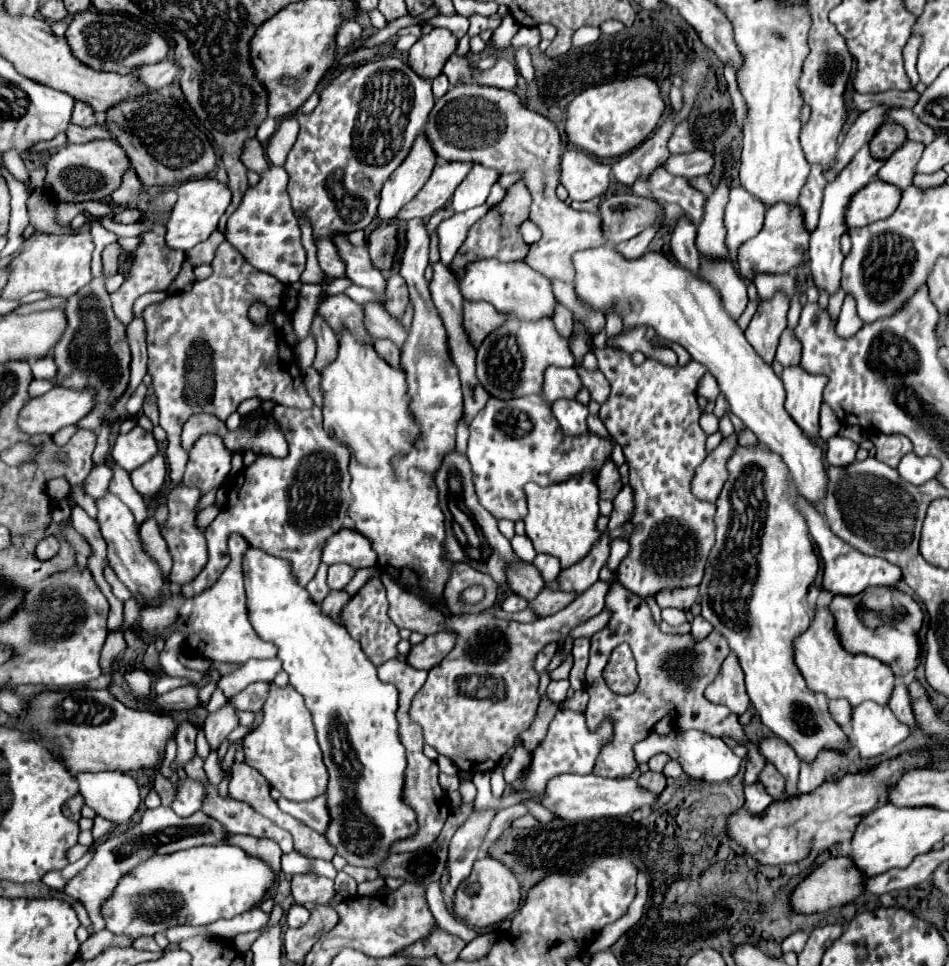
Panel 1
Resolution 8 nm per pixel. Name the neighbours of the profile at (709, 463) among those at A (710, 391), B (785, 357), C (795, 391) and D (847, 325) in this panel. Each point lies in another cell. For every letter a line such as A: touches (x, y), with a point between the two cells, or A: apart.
A: apart
B: apart
C: apart
D: apart

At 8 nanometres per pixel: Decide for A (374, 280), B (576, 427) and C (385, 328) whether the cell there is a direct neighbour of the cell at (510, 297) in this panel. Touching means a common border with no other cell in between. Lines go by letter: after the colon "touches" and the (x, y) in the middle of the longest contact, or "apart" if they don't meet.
A: apart
B: apart
C: apart

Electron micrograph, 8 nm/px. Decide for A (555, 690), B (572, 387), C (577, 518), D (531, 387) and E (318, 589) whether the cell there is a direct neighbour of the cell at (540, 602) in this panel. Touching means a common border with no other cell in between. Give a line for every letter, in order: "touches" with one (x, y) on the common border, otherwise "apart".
A: apart
B: apart
C: apart
D: apart
E: apart

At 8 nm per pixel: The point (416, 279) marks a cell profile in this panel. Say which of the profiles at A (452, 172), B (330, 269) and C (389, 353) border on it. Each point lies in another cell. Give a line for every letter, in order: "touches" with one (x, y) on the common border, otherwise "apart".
A: touches (414, 218)
B: apart
C: touches (399, 360)

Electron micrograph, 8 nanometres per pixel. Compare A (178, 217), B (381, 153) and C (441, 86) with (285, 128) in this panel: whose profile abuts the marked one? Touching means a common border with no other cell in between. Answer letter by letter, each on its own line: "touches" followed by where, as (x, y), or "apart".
A: apart
B: touches (295, 139)
C: apart

